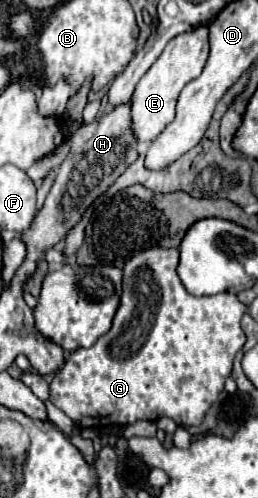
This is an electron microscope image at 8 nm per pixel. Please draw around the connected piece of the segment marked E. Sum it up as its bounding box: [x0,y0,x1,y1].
[131,25,209,141]

